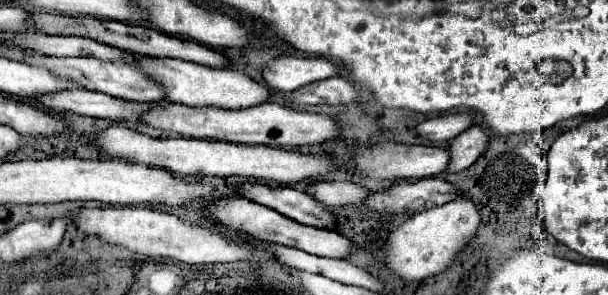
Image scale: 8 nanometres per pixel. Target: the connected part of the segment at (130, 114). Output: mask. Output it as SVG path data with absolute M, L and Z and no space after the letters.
M84 88L64 90L58 94L48 94L46 98L34 98L34 102L40 102L42 106L54 110L54 112L76 112L82 116L92 118L110 118L110 120L126 120L126 122L140 122L140 118L152 110L152 102L132 102L114 98L102 92L92 92Z

